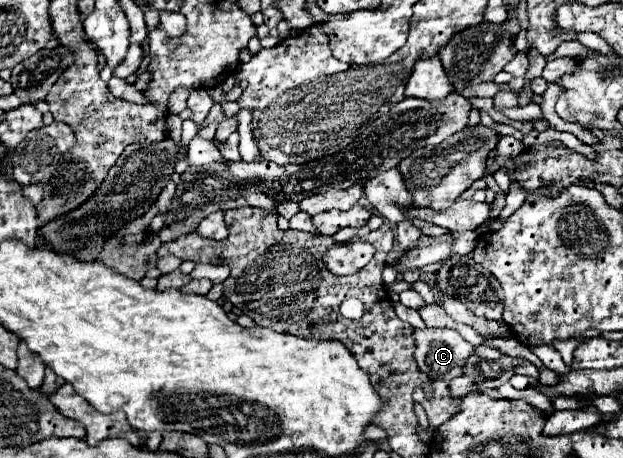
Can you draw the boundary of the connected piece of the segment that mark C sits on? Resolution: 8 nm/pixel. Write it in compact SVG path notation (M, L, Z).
M448 328L414 330L414 342L418 368L434 380L450 382L452 378L462 376L468 356L474 354L474 346L456 330Z

